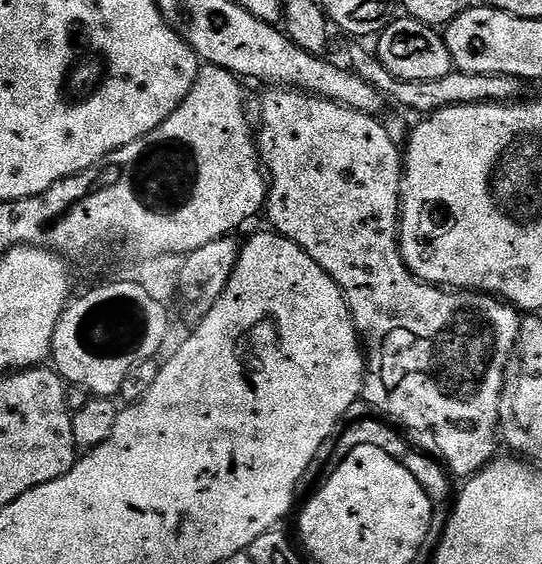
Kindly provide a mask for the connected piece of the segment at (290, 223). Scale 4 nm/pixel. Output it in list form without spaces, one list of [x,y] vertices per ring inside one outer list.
[[[271,88],[259,106],[259,122],[257,118],[257,145],[259,157],[266,173],[269,175],[269,189],[265,215],[271,221],[270,229],[298,244],[321,268],[325,268],[328,276],[342,288],[347,306],[355,321],[355,329],[359,331],[361,345],[365,351],[365,377],[363,380],[362,401],[372,406],[372,411],[386,416],[392,423],[400,427],[408,426],[411,430],[431,430],[431,438],[439,449],[438,457],[444,458],[446,469],[452,475],[460,474],[466,480],[472,474],[479,473],[491,465],[496,457],[495,445],[501,442],[501,411],[505,406],[503,385],[507,382],[507,361],[519,345],[521,314],[509,302],[496,298],[494,294],[485,294],[474,290],[452,290],[440,288],[418,281],[407,269],[399,249],[399,227],[401,225],[401,199],[403,197],[403,160],[404,155],[395,147],[391,134],[379,123],[378,117],[362,114],[340,102],[330,102],[328,98],[317,98],[314,94],[305,94],[301,90],[290,88]]]

